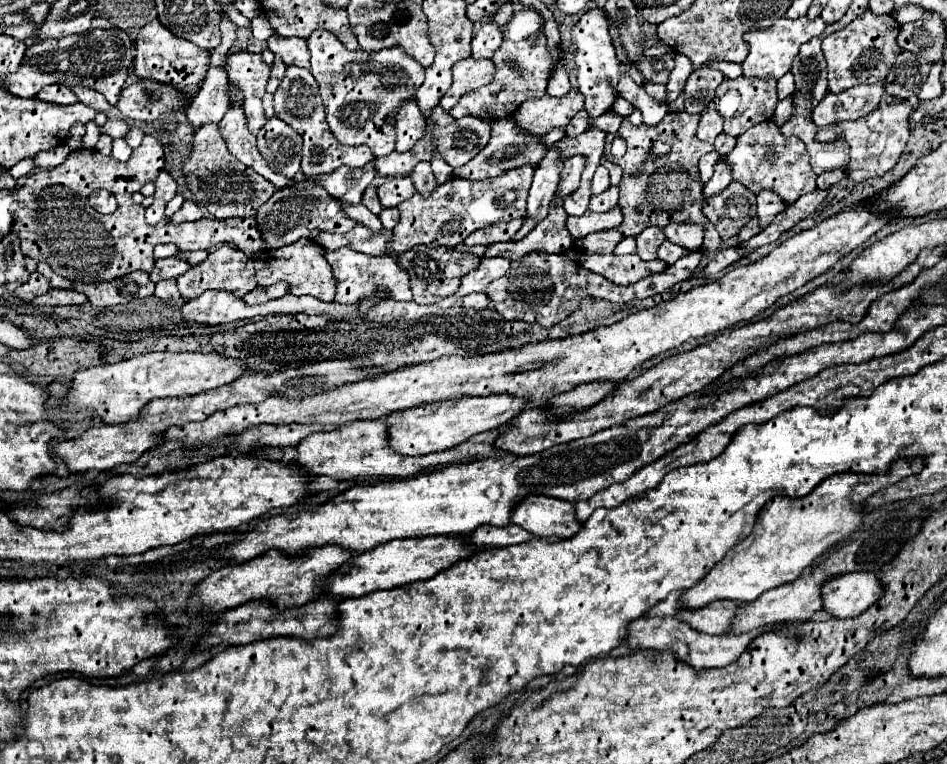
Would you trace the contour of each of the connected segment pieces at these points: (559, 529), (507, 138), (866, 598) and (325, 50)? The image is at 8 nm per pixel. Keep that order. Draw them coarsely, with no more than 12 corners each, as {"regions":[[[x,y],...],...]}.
{"regions":[[[528,495],[510,521],[536,537],[568,539],[582,527],[572,503]],[[506,117],[492,121],[488,145],[454,177],[480,181],[546,153],[540,135],[516,133]],[[854,571],[822,587],[838,619],[862,615],[882,597],[876,573]],[[316,29],[306,43],[332,135],[392,153],[386,117],[424,67],[398,45],[348,51]]]}

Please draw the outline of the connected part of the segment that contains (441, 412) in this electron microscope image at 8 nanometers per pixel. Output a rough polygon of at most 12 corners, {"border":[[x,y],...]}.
{"border":[[510,395],[422,403],[386,415],[398,455],[428,455],[508,423]]}

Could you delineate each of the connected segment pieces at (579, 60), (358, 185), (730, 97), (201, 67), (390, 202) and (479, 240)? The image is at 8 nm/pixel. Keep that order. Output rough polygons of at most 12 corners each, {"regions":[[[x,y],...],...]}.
{"regions":[[[604,9],[572,27],[578,89],[590,127],[610,111],[626,71]],[[374,163],[308,177],[346,205],[358,205],[374,179]],[[725,78],[714,109],[724,133],[738,137],[770,121],[778,105],[774,79]],[[158,19],[138,31],[134,75],[192,95],[210,53]],[[410,175],[390,177],[378,187],[382,207],[410,199]],[[524,219],[478,229],[464,245],[510,241]]]}

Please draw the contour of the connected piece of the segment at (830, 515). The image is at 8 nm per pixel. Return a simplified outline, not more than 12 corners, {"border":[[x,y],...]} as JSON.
{"border":[[922,469],[838,473],[776,495],[680,609],[750,603],[794,581],[860,523],[876,491]]}

